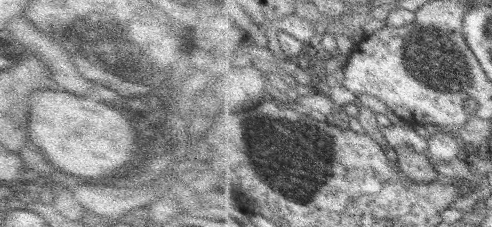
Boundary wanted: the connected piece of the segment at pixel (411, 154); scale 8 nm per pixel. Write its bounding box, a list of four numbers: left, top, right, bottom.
[397,145,440,183]

